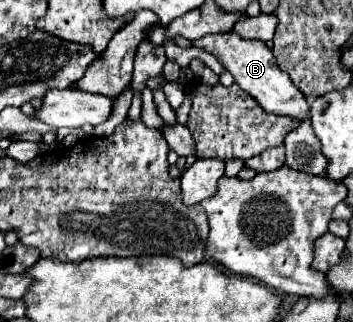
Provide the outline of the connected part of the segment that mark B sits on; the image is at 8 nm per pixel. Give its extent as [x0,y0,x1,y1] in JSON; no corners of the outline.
[194,32,310,120]

